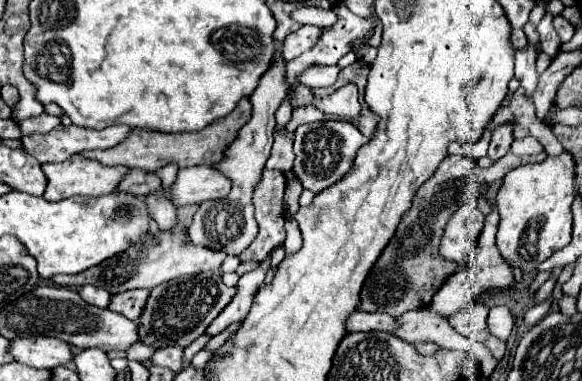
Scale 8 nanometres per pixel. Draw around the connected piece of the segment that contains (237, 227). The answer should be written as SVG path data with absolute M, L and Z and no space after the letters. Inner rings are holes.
M276 50L276 58L272 60L272 66L266 70L264 78L260 78L258 88L252 92L252 118L250 122L238 132L236 142L226 150L226 156L220 160L220 166L216 166L220 172L224 172L228 178L232 178L232 190L222 200L208 200L202 202L194 214L194 220L188 228L190 240L196 246L204 246L210 250L224 250L228 256L240 256L244 248L252 244L252 240L258 234L258 226L254 220L254 206L252 206L252 190L256 188L256 182L260 182L266 160L270 156L270 148L274 142L274 112L280 108L284 98L288 96L288 82L284 82L284 58L280 50Z

